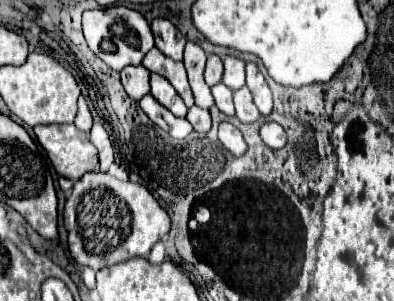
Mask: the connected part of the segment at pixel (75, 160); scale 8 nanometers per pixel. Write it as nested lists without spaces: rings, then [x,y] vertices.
[[[40,125],[34,127],[38,143],[48,153],[58,175],[76,181],[98,167],[98,151],[86,133],[74,125]]]

